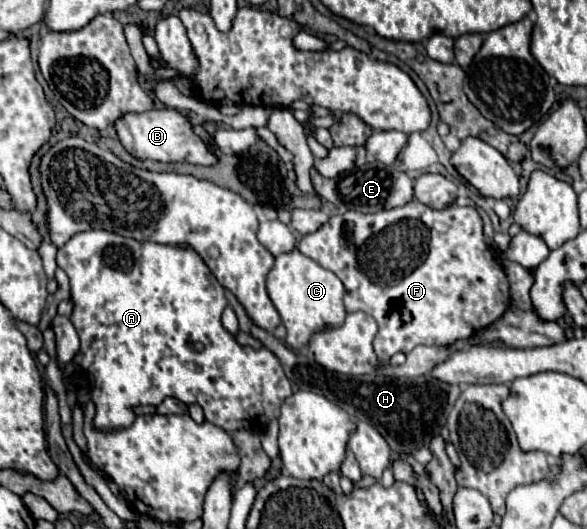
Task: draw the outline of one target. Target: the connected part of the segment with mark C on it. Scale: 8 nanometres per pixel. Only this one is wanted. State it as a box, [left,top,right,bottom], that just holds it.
[266,249,346,351]

